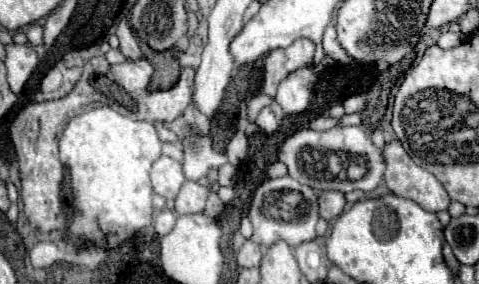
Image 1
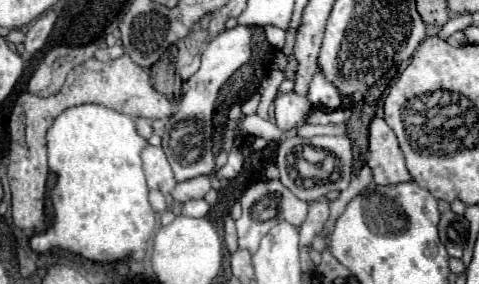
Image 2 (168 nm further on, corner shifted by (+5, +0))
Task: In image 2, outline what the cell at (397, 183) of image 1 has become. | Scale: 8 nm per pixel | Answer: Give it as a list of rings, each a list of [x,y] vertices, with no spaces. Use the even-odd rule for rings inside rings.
[[[374,118],[370,124],[368,166],[372,168],[374,182],[380,186],[412,182],[412,176],[404,164],[404,156],[398,146],[398,140],[392,128],[382,118]]]

